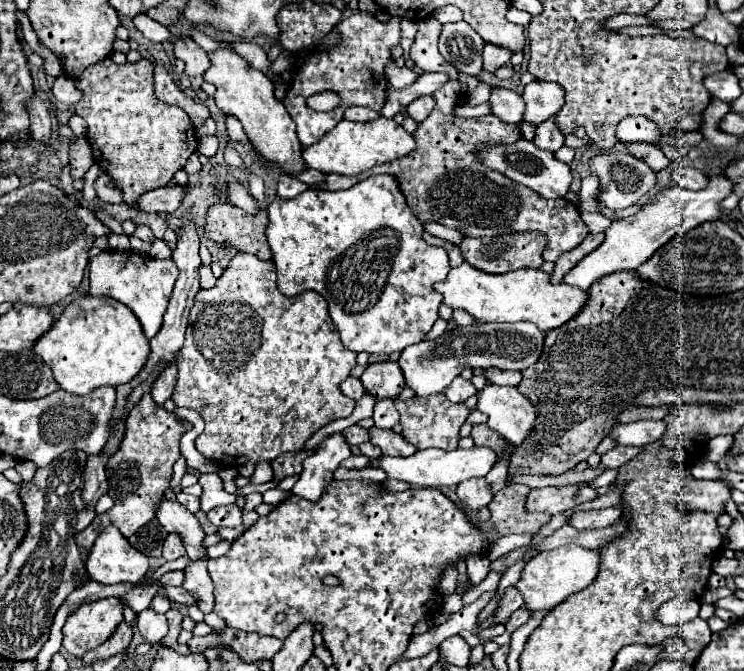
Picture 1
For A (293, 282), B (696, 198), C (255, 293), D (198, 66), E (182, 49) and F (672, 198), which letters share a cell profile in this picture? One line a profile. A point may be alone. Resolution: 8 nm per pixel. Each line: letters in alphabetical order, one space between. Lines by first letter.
A
B F
C
D E

